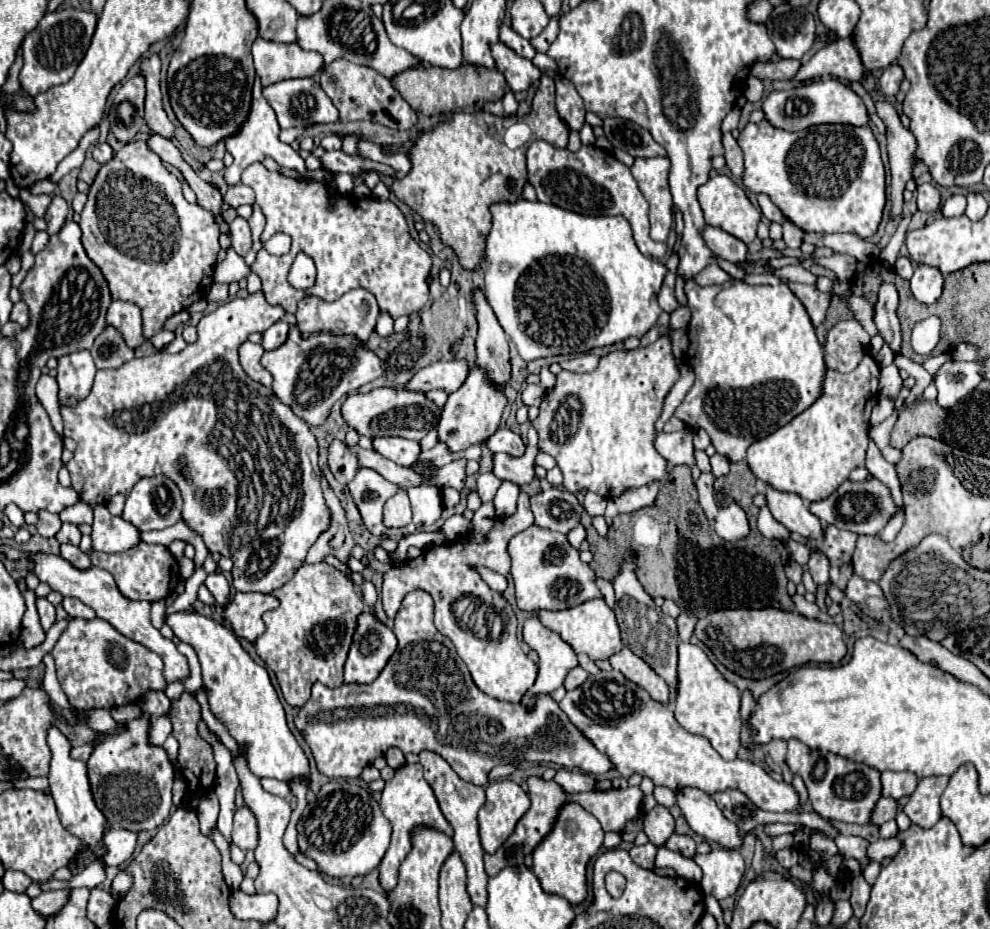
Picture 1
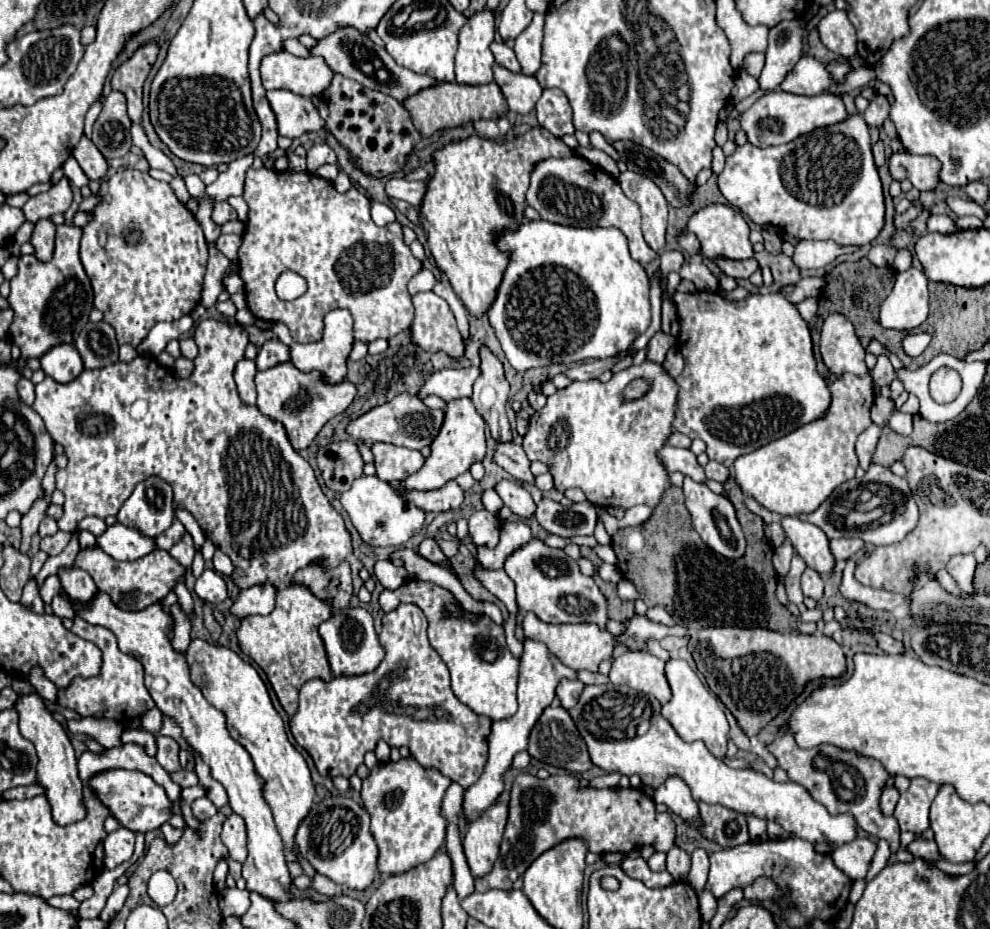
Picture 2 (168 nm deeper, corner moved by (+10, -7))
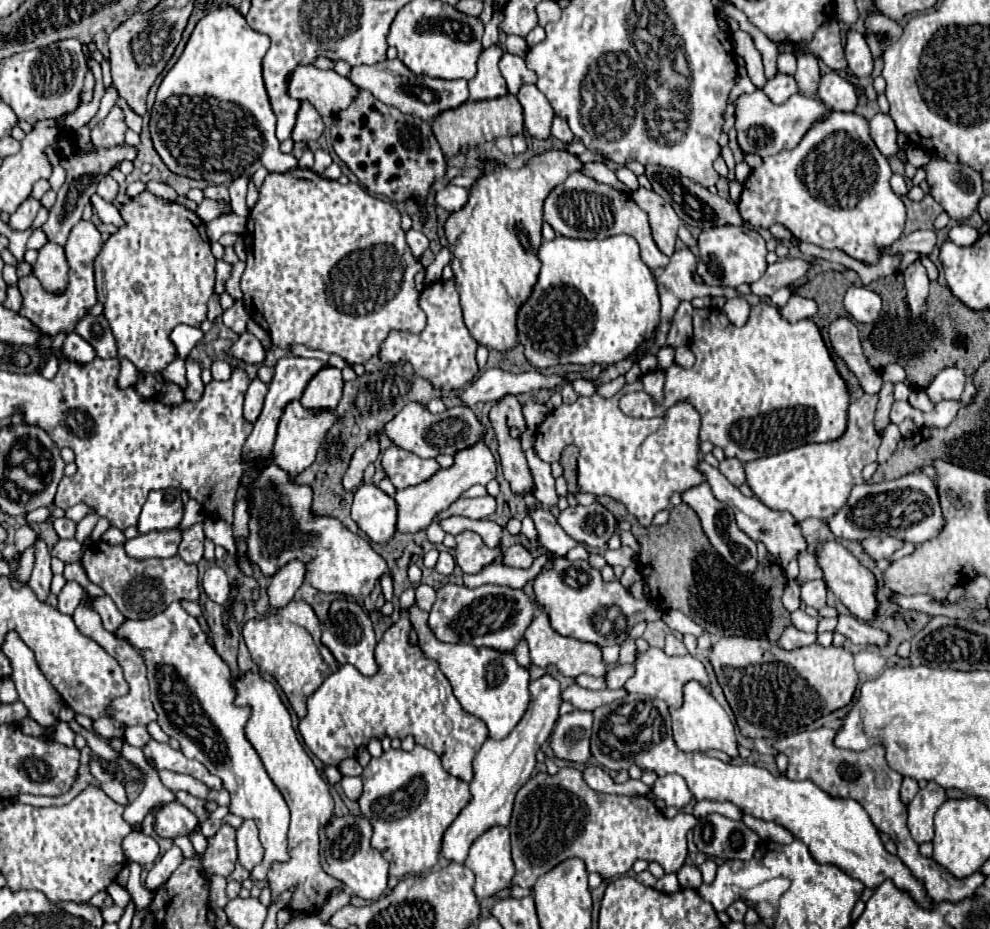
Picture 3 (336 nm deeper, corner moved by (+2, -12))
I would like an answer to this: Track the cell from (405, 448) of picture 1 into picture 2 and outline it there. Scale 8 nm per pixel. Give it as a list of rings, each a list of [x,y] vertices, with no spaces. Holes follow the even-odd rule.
[[[375,443],[371,447],[375,455],[375,467],[377,467],[377,477],[381,481],[401,481],[419,471],[425,463],[425,457],[419,451],[389,445],[389,443]]]

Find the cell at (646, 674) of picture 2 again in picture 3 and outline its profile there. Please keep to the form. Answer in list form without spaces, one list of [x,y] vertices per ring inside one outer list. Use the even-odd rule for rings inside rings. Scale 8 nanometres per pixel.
[[[649,648],[647,652],[639,654],[635,660],[635,674],[625,682],[627,692],[647,694],[651,698],[665,700],[671,708],[679,708],[683,704],[683,684],[689,680],[701,682],[705,688],[709,686],[707,672],[703,664],[693,656],[667,656],[661,648]]]

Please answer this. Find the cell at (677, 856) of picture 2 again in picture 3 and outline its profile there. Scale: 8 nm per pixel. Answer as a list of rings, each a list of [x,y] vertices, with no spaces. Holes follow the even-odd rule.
[[[685,864],[685,866],[681,866],[679,872],[677,872],[677,876],[679,876],[679,884],[681,884],[681,888],[693,888],[693,890],[697,890],[697,888],[703,884],[699,868],[693,866],[693,864]]]

